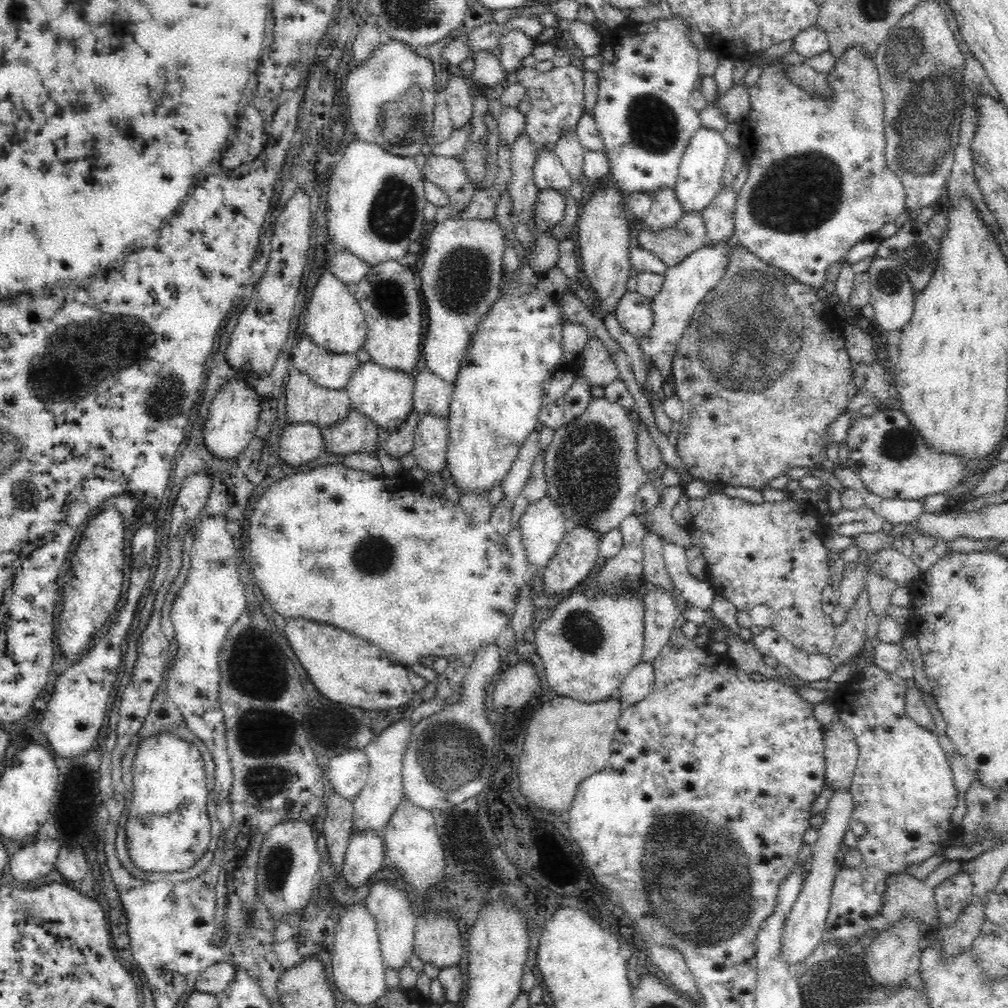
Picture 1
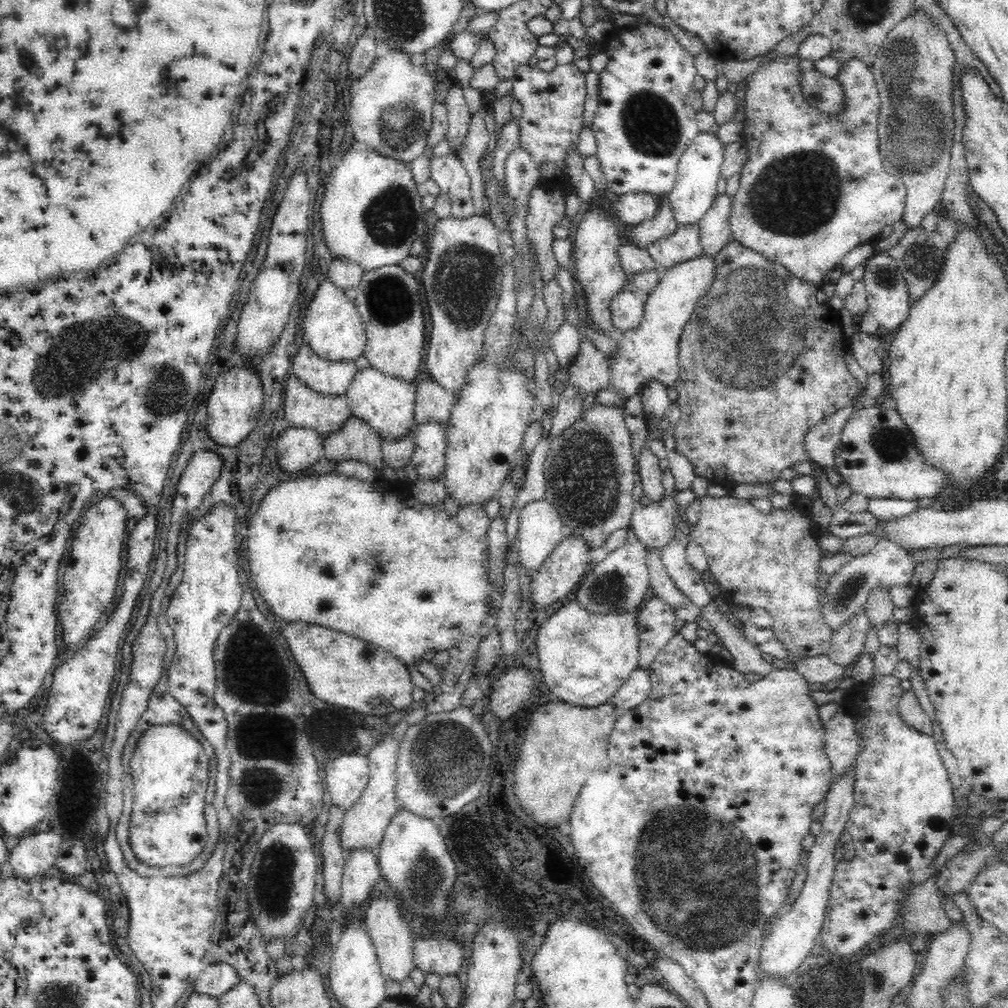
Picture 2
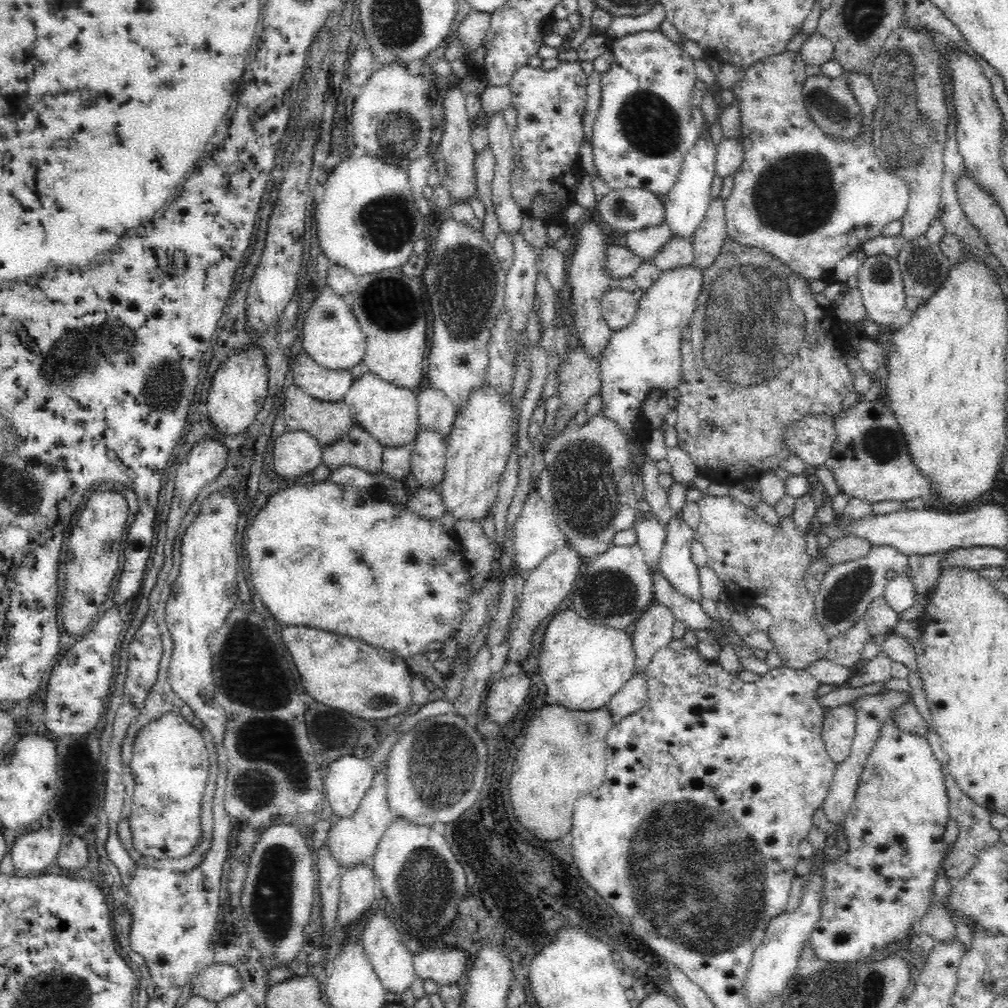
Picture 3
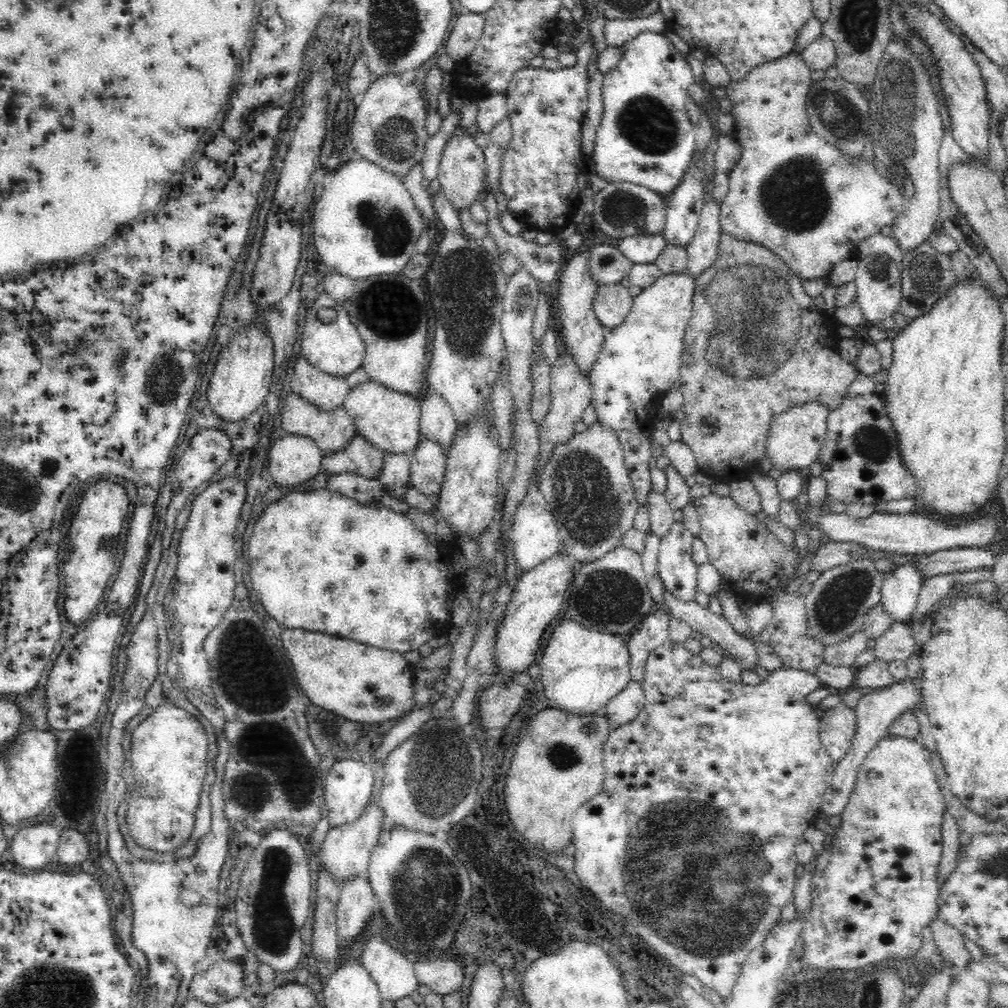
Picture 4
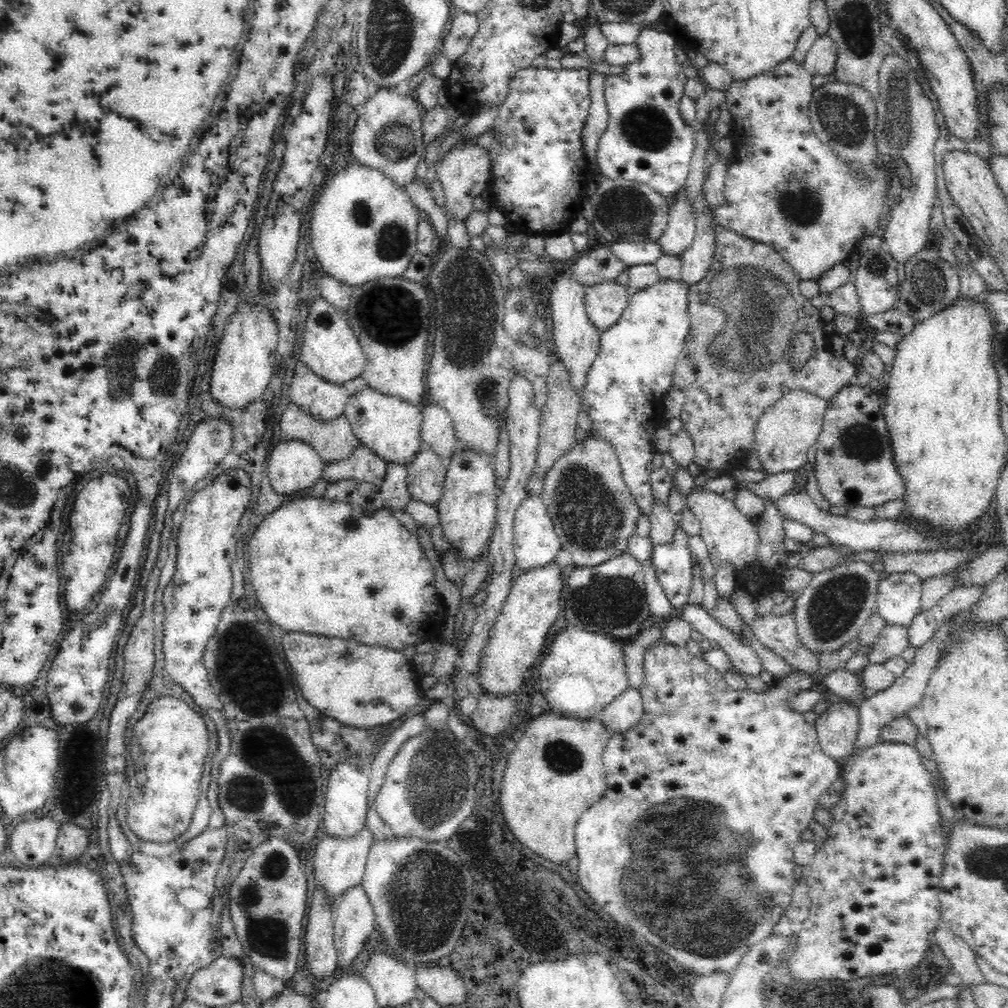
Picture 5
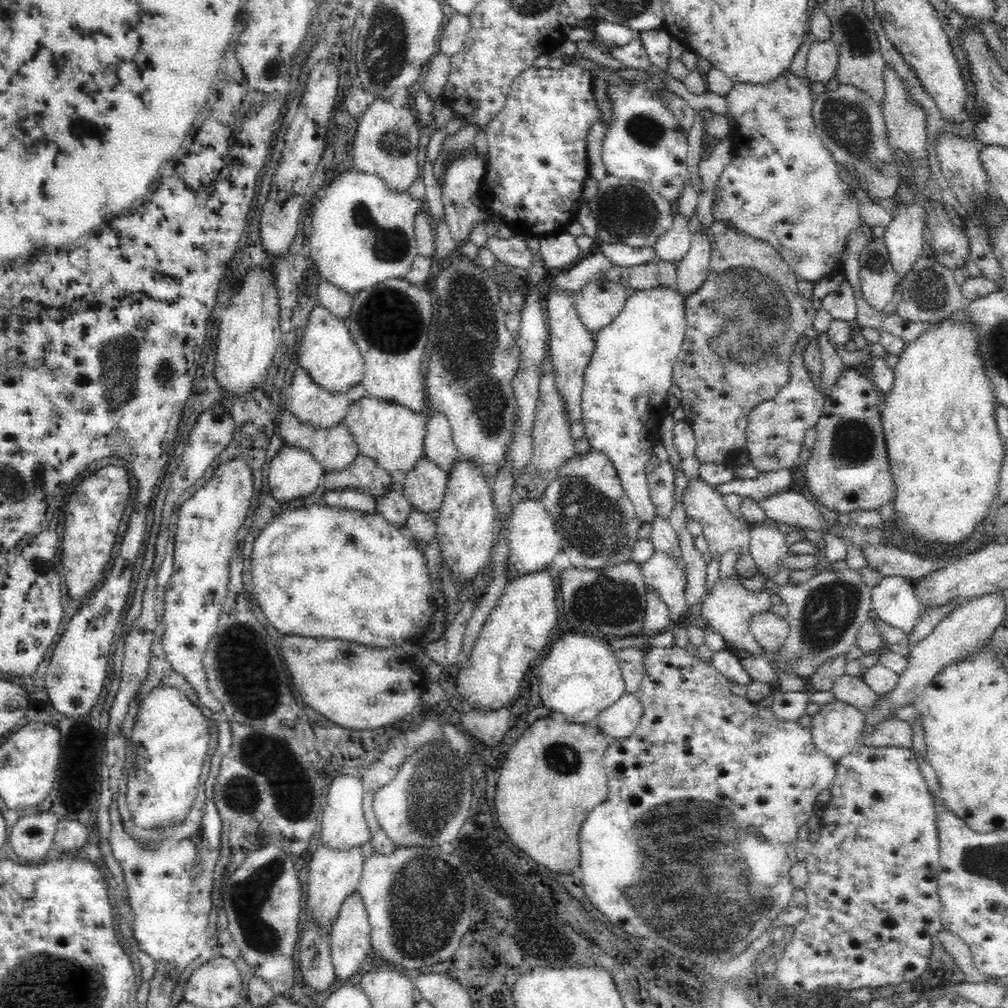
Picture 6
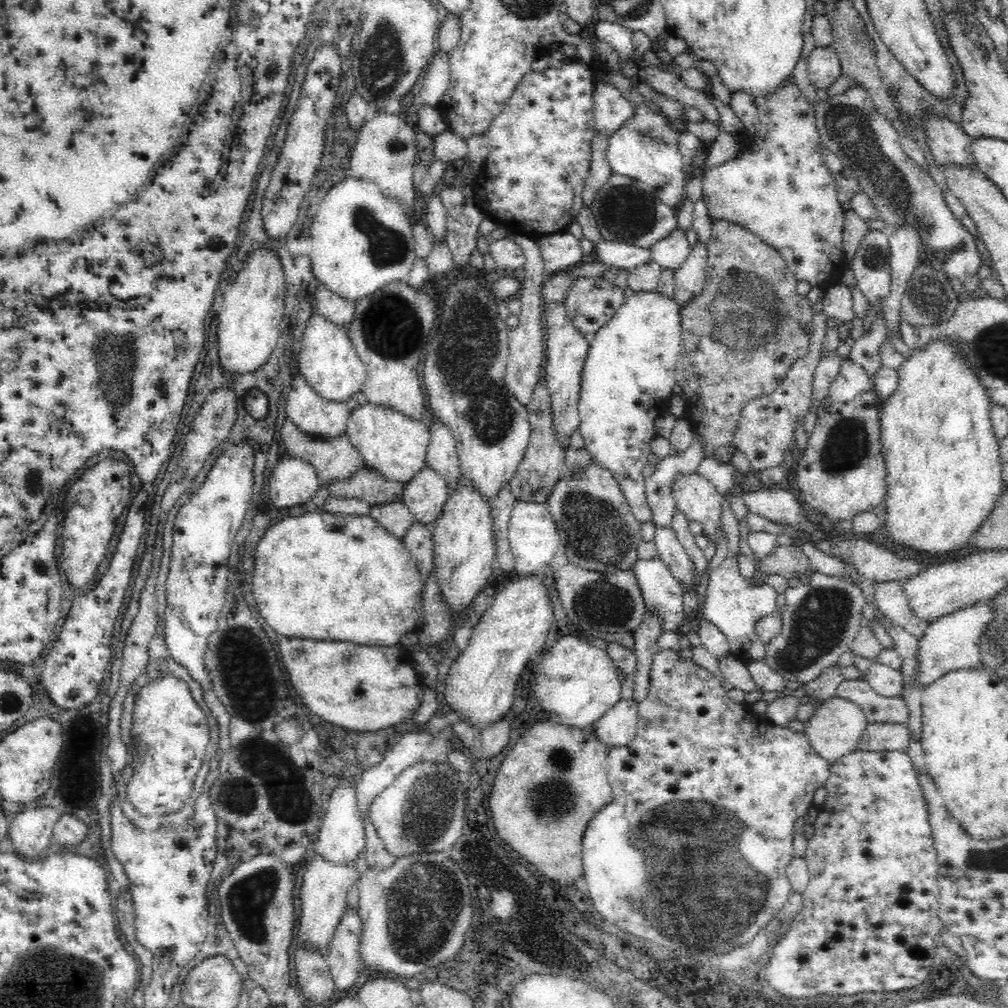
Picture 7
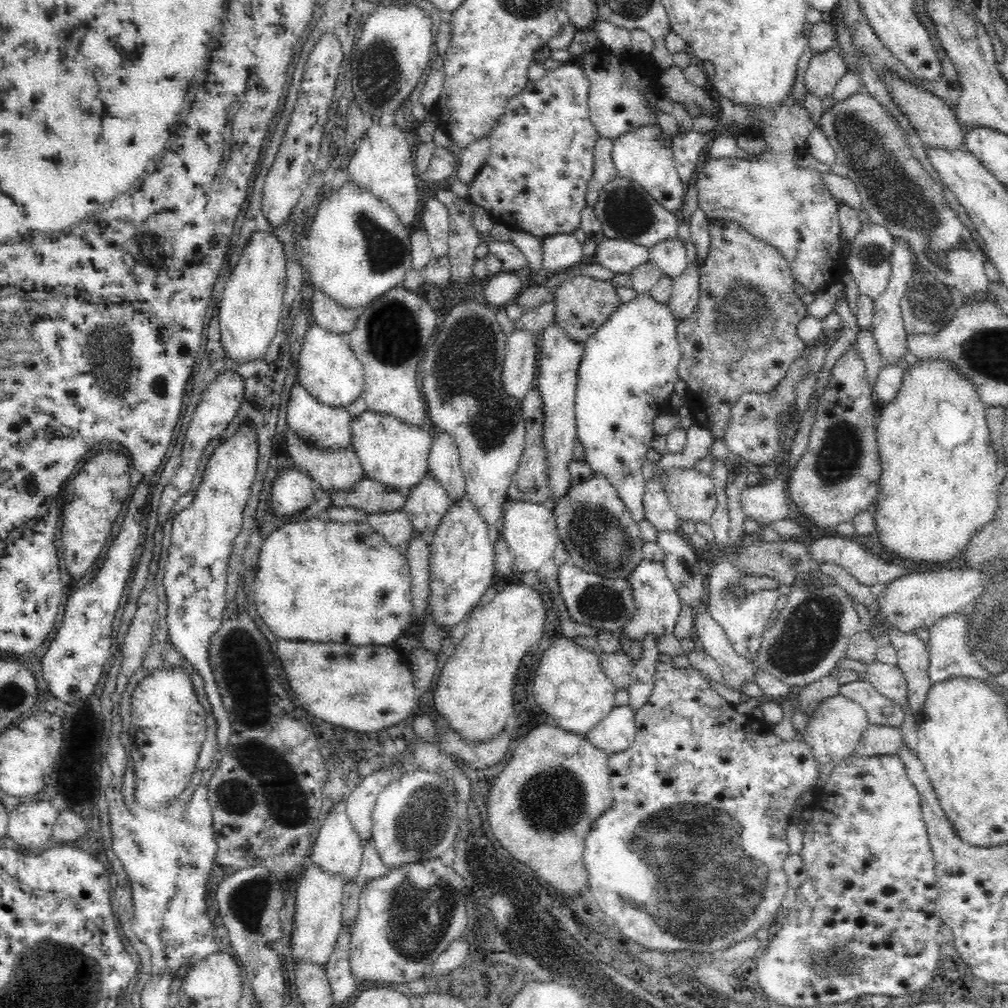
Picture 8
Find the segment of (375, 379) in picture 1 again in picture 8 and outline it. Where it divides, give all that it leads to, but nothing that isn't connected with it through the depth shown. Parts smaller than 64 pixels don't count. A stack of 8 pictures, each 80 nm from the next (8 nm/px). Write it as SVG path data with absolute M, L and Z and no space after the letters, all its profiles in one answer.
M367 408L351 417L349 425L351 446L362 462L365 474L370 478L406 495L429 472L428 456L433 437L421 426L404 422L393 414L378 414Z

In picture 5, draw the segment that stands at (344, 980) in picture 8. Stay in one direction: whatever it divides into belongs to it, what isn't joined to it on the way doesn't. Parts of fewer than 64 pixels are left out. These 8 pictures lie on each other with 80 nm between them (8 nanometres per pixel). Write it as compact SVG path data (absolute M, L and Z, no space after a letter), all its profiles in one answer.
M362 884L344 892L334 907L334 944L338 954L338 970L354 967L354 960L363 951L375 924L374 907Z

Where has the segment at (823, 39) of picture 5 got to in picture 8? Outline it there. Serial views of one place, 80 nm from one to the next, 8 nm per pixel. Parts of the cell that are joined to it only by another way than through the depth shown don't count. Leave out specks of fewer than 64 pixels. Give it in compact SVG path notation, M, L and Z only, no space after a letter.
M836 47L813 52L805 71L805 86L818 98L831 96L846 71L846 63Z

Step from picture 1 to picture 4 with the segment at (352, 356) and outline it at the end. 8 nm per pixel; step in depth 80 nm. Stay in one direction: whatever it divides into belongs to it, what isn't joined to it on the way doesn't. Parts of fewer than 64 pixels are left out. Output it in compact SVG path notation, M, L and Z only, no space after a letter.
M303 355L294 359L290 370L292 373L290 390L307 402L313 402L319 410L334 410L342 406L351 390L346 376L322 372L314 365L310 365Z

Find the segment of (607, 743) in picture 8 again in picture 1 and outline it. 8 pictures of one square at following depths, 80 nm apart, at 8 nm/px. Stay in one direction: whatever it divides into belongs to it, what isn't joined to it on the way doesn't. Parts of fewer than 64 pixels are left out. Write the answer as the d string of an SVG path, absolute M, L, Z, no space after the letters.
M638 662L628 673L624 682L619 686L617 696L622 704L631 705L640 702L642 698L651 693L655 685L655 670L652 662Z

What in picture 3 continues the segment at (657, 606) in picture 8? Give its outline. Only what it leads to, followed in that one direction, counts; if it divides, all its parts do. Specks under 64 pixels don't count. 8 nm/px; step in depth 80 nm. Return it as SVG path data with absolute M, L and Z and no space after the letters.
M673 483L672 488L668 491L668 504L672 516L666 526L666 540L659 558L659 569L672 586L680 593L686 596L695 604L701 603L703 594L701 593L701 584L699 581L699 568L692 562L690 557L691 544L695 541L693 530L681 516L681 510L685 503L685 491L687 486Z

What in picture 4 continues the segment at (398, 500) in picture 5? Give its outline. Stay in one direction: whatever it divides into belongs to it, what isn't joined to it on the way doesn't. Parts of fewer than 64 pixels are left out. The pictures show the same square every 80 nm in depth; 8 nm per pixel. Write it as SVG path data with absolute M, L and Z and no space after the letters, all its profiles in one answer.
M384 451L383 460L383 470L377 478L389 492L403 497L410 482L409 455Z

